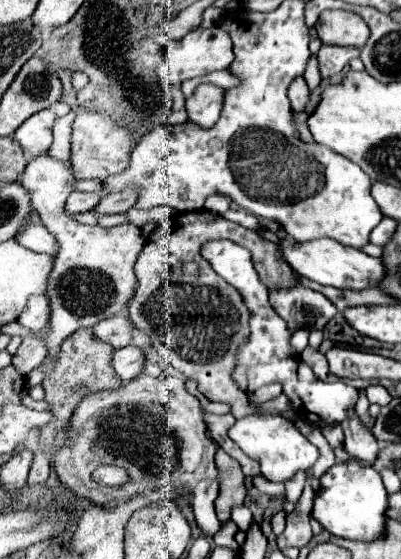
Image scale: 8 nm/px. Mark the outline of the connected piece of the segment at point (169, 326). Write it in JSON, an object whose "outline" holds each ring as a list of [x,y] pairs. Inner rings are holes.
{"outline":[[[208,210],[176,214],[164,224],[158,224],[136,260],[134,270],[138,286],[130,304],[130,320],[136,324],[136,328],[144,330],[152,338],[152,344],[158,344],[158,354],[162,360],[172,364],[186,378],[196,380],[200,384],[200,392],[208,400],[228,404],[230,412],[236,418],[244,418],[246,414],[256,412],[280,414],[291,407],[286,395],[282,393],[255,408],[248,402],[246,394],[232,382],[236,346],[246,342],[250,314],[238,290],[222,280],[216,280],[216,272],[200,256],[200,248],[212,238],[230,238],[234,242],[240,242],[236,238],[244,238],[244,242],[248,242],[248,248],[260,254],[254,256],[254,262],[262,276],[262,282],[268,288],[298,284],[294,270],[290,270],[290,266],[282,262],[282,254],[276,254],[278,244],[260,238],[258,232],[246,230]],[[154,328],[158,328],[158,336]]]}

